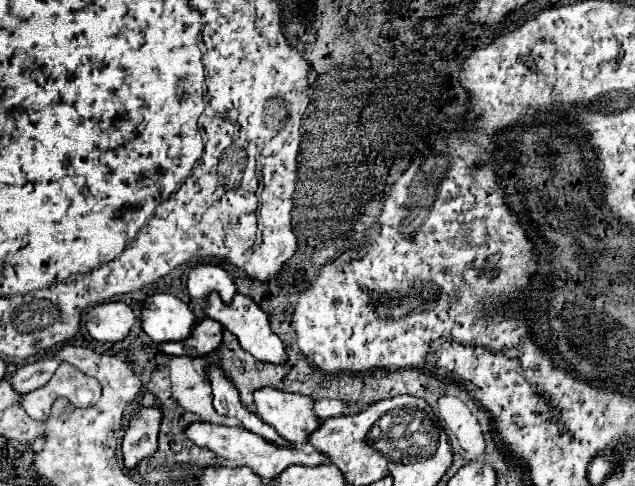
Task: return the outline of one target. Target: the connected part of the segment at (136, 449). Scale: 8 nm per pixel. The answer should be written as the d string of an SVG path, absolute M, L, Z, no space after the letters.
M146 407L130 421L130 427L122 441L124 463L128 469L136 469L146 457L152 457L158 449L160 431L160 407Z

